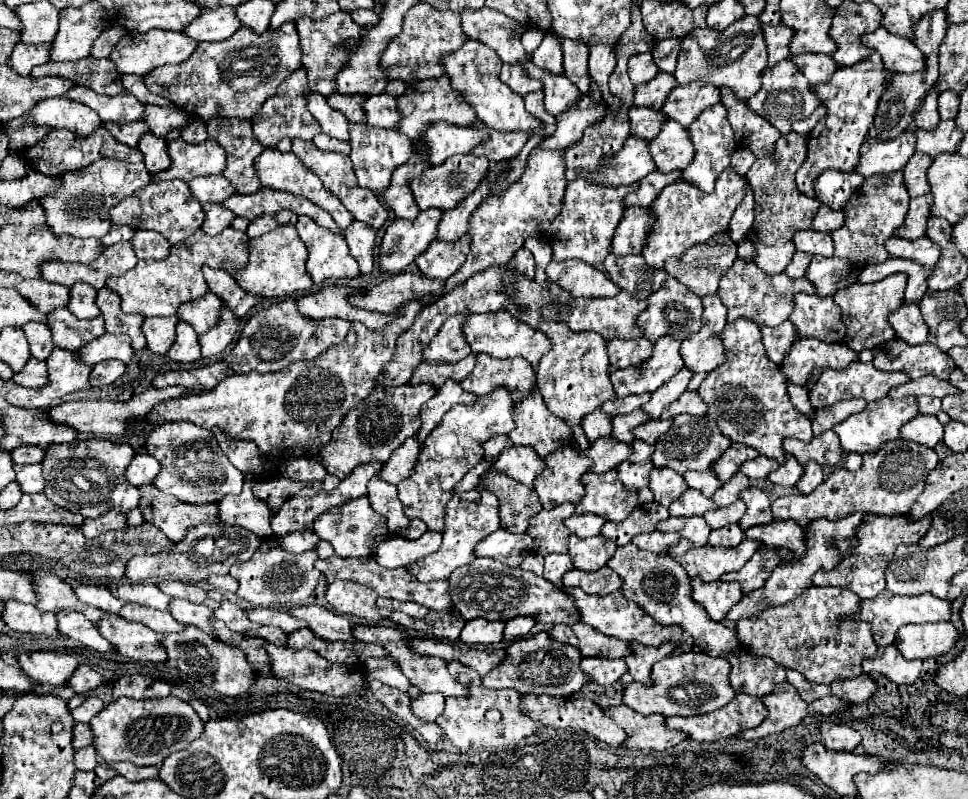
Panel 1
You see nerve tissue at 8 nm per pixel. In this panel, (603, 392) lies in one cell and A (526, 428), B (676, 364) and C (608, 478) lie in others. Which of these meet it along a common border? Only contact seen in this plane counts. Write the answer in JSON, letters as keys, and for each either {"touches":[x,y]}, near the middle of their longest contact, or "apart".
{"A":{"touches":[555,414]},"B":{"touches":[612,385]},"C":"apart"}

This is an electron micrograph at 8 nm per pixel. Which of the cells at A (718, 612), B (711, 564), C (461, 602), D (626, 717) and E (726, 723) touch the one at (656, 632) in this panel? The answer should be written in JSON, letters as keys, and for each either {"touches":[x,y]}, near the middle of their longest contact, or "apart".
{"A":"apart","B":"apart","C":{"touches":[571,603]},"D":"apart","E":"apart"}

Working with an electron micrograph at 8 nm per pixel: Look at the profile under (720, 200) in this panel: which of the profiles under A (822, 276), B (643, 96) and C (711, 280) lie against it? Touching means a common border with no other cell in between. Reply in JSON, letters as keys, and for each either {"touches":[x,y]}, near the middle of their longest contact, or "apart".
{"A":"apart","B":"apart","C":{"touches":[692,246]}}

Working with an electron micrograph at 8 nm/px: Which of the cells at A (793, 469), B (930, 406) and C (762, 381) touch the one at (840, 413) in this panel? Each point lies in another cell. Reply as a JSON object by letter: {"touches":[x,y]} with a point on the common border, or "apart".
{"A":"apart","B":"apart","C":{"touches":[812,429]}}

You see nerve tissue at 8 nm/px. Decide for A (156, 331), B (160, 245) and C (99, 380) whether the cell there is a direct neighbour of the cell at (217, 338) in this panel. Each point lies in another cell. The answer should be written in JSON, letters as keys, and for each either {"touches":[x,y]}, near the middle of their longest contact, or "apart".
{"A":"apart","B":"apart","C":"apart"}

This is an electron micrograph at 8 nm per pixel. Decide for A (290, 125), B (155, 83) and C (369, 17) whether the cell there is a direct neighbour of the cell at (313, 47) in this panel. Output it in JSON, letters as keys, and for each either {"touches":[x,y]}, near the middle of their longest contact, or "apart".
{"A":{"touches":[307,77]},"B":{"touches":[299,42]},"C":{"touches":[354,21]}}

